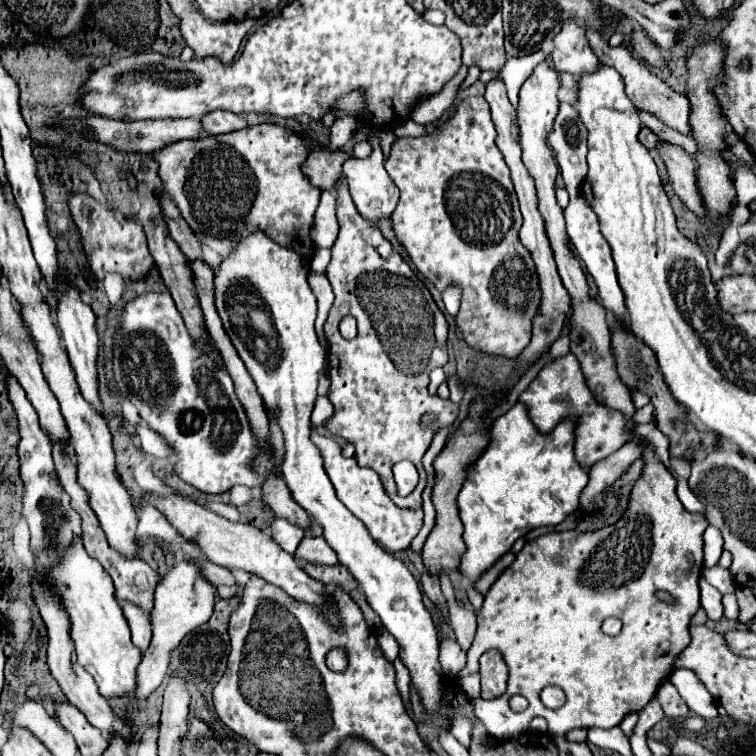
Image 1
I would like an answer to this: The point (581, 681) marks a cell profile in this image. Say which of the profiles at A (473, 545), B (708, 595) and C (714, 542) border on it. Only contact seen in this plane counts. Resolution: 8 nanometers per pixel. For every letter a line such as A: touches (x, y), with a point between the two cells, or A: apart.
A: touches (482, 602)
B: touches (698, 588)
C: touches (702, 546)

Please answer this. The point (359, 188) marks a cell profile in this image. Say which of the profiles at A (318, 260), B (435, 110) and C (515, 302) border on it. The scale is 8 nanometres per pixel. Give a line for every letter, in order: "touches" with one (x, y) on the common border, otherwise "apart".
A: apart
B: apart
C: touches (394, 183)

